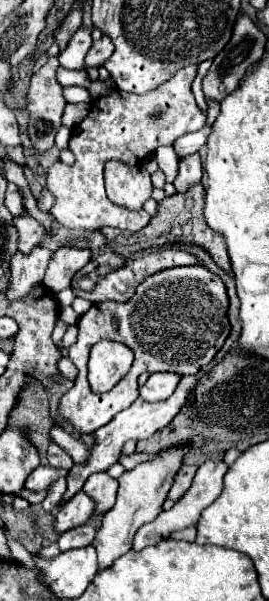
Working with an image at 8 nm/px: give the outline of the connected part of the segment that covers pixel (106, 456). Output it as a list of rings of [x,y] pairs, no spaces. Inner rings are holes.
[[[202,374],[184,376],[184,378],[180,380],[176,392],[174,392],[168,400],[162,400],[162,402],[144,402],[142,398],[136,398],[126,410],[118,412],[118,414],[112,418],[112,422],[108,422],[106,426],[98,428],[98,430],[94,432],[94,436],[96,436],[96,446],[90,448],[90,460],[88,460],[86,464],[72,466],[72,470],[68,472],[68,478],[66,478],[66,480],[68,480],[68,490],[66,490],[62,502],[70,500],[76,492],[80,492],[82,486],[84,486],[84,482],[86,482],[86,478],[88,478],[90,474],[108,470],[108,468],[116,462],[116,458],[120,456],[122,446],[124,446],[126,440],[142,440],[142,438],[150,438],[156,430],[164,428],[164,426],[166,426],[166,424],[168,424],[168,422],[180,412],[180,408],[188,402],[188,398],[190,398],[190,394],[196,390],[200,378],[202,378]]]

